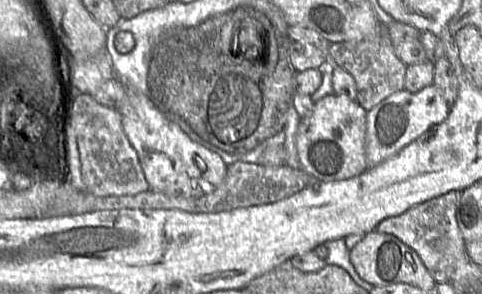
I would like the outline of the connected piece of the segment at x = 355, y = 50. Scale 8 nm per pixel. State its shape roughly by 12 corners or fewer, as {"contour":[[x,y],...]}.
{"contour":[[381,23],[363,40],[331,43],[369,111],[405,89],[407,65]]}

